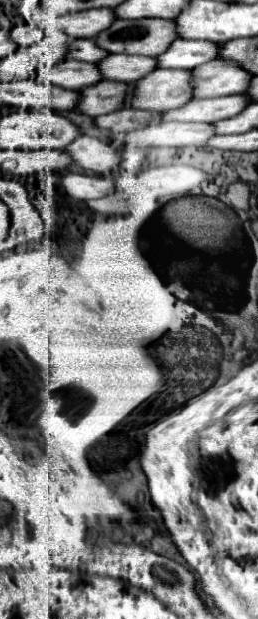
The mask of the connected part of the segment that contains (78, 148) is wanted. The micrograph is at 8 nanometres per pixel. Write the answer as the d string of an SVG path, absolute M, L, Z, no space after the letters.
M79 135L63 151L67 151L67 155L79 167L93 171L93 173L101 173L101 175L111 173L111 169L117 167L121 161L121 155L113 151L109 145L105 145L105 141L97 137L89 137L89 135Z

